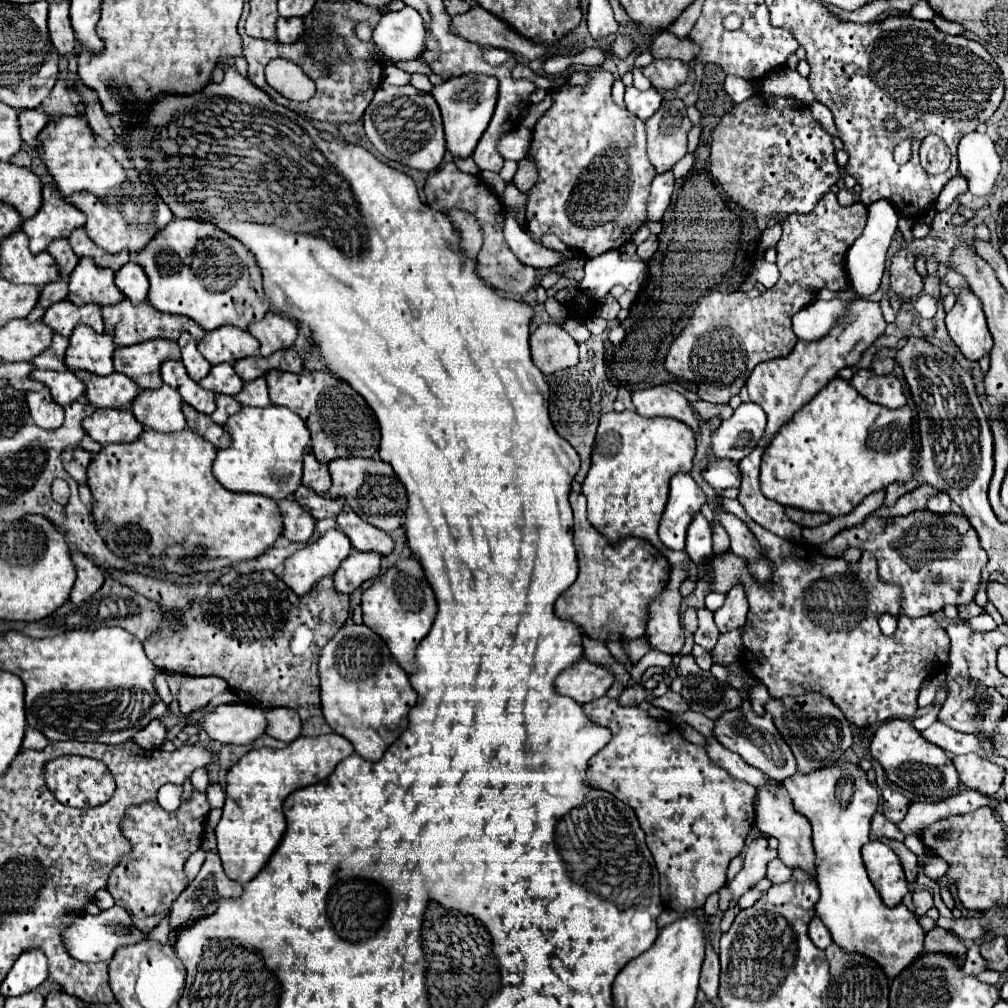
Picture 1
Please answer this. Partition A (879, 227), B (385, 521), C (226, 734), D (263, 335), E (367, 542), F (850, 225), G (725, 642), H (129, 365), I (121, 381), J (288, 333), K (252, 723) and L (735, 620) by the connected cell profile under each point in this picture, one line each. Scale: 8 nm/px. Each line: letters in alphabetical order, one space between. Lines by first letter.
A
B
C K
D J
E
F
G
H
I
L

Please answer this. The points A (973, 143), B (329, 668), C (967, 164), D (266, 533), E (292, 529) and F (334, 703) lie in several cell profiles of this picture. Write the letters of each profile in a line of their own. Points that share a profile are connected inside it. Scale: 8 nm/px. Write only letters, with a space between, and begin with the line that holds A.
A C
B F
D
E

